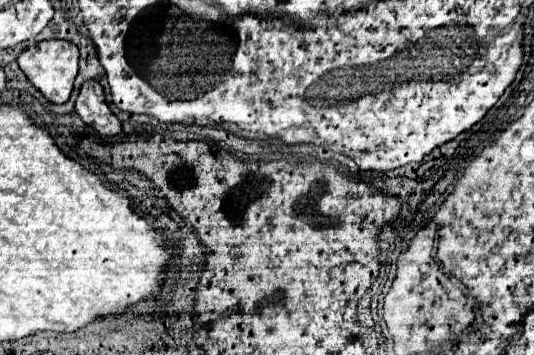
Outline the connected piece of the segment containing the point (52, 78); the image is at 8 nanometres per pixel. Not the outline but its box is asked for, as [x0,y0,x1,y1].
[18,39,78,103]

